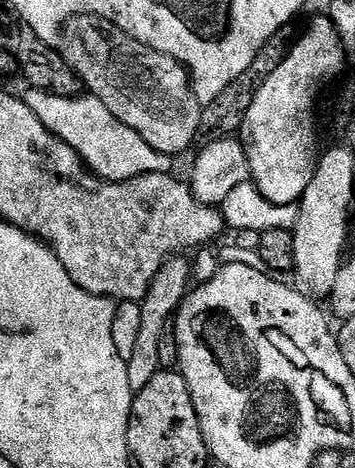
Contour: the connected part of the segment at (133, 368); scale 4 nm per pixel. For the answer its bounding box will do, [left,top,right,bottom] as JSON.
[127,256,193,390]

